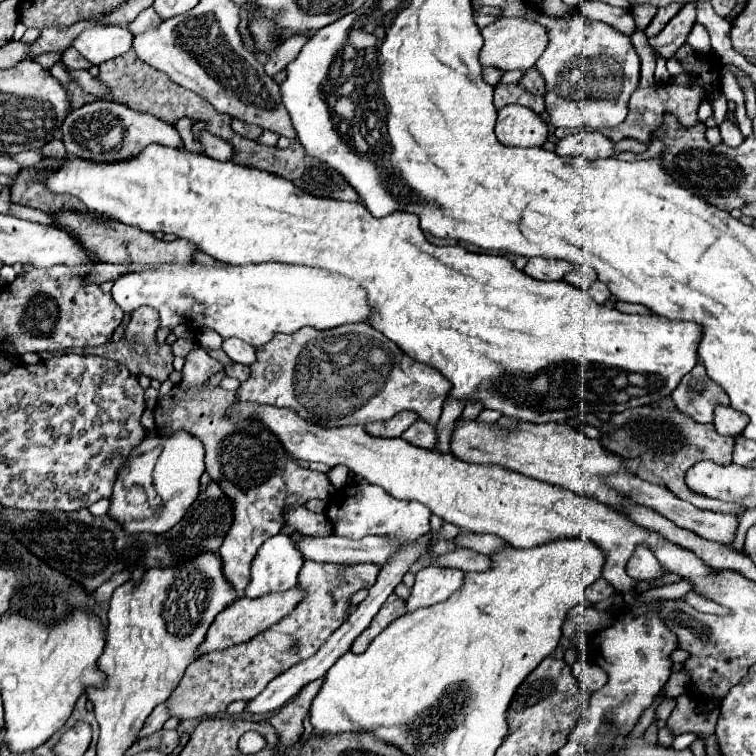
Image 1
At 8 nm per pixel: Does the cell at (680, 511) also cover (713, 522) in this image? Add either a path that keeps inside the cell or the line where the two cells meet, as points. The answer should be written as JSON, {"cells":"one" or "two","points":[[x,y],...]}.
{"cells":"one","points":[[697,516]]}

